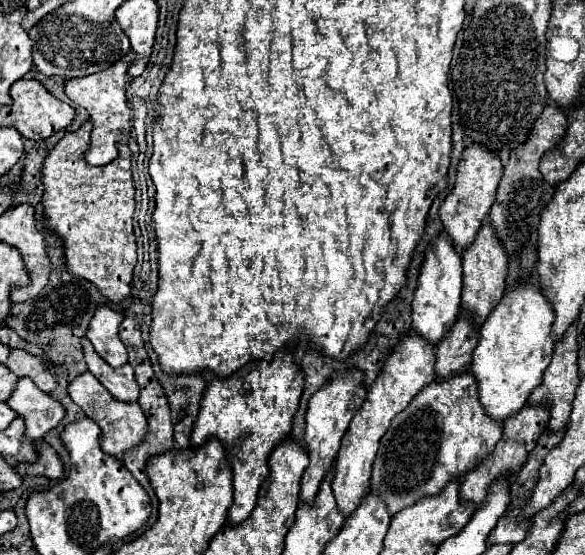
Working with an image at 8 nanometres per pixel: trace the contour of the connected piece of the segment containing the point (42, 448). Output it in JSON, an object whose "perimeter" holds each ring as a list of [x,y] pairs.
{"perimeter":[[[35,441],[35,451],[39,455],[39,459],[27,467],[25,475],[31,475],[31,477],[41,475],[41,477],[49,477],[49,479],[59,479],[63,475],[63,465],[61,465],[55,449],[43,441]]]}

